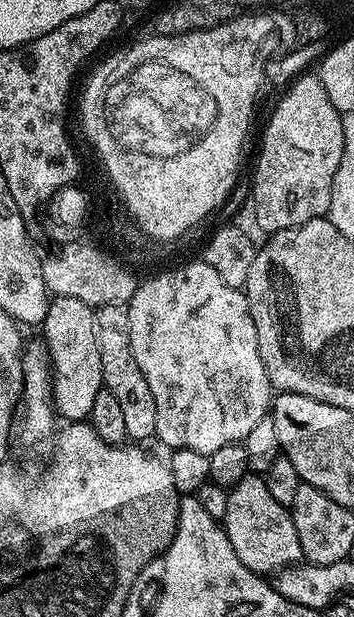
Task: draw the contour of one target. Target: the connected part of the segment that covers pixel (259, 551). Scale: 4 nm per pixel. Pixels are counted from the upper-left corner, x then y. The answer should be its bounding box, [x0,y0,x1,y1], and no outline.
[223,474,302,577]

